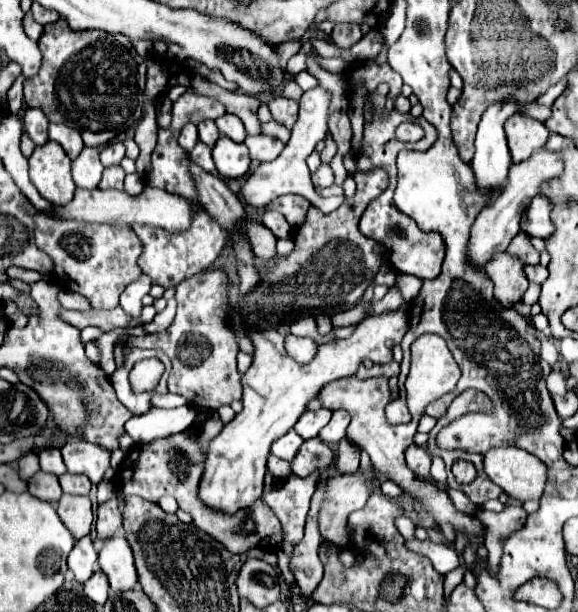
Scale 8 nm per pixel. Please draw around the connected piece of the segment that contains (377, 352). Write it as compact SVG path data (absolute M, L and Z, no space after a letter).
M407 307L373 317L369 315L357 325L349 339L319 345L315 359L307 365L299 365L287 355L279 331L249 331L249 339L255 347L255 361L241 379L243 409L207 447L205 469L197 493L201 503L213 507L213 511L235 515L237 511L249 509L257 499L261 499L267 457L273 441L277 441L297 423L305 411L305 405L317 397L323 385L355 375L357 365L363 359L371 359L373 363L393 361L393 347L401 343L409 325L407 317Z

